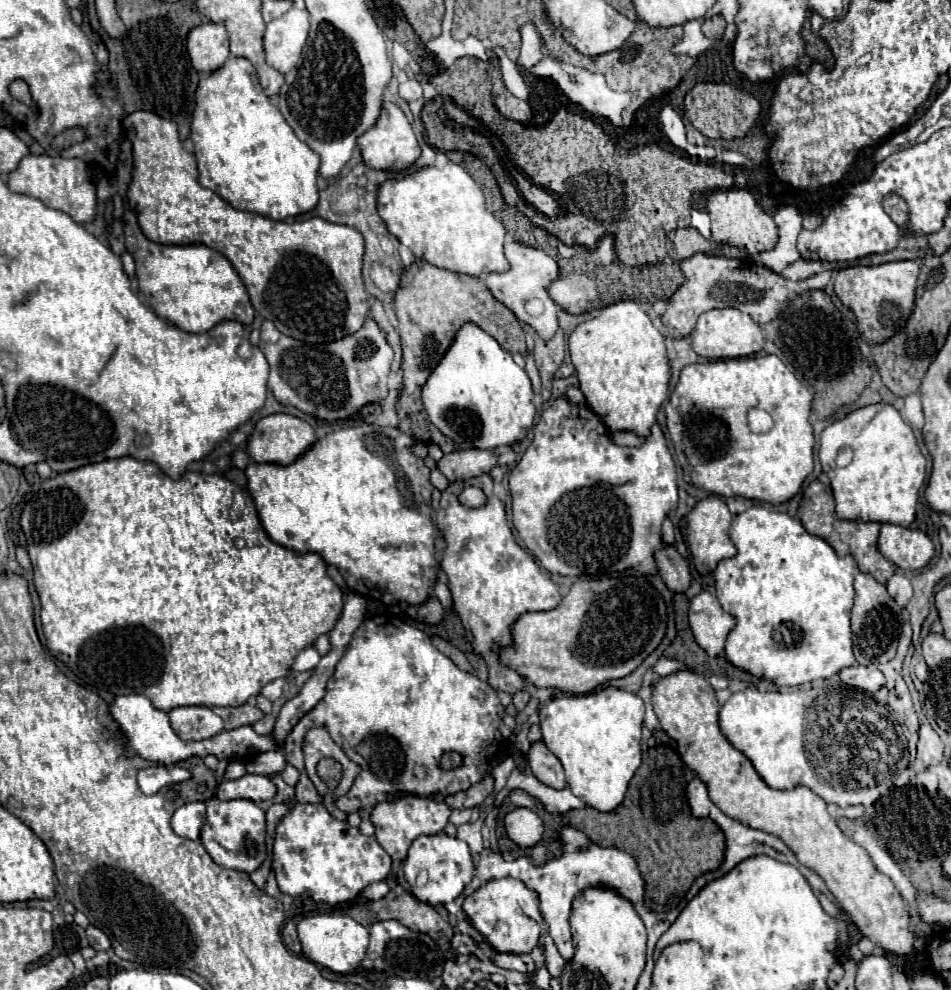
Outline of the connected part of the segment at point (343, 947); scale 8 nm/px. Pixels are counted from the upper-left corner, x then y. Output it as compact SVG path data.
M317 913L305 917L298 922L298 938L308 960L340 974L352 972L362 962L368 948L368 930L344 913Z

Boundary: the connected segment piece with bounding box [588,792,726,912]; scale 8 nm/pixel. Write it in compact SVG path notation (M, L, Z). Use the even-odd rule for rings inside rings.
M628 792L620 808L606 812L604 818L596 808L588 808L588 834L594 842L622 848L638 860L642 876L650 876L650 880L646 880L646 906L656 912L668 912L676 908L694 880L704 872L716 870L724 862L726 852L724 832L710 818L694 818L688 814L688 808L684 808L674 820L666 824L652 824L652 820L642 814L640 798L634 792ZM656 826L658 830L654 830Z

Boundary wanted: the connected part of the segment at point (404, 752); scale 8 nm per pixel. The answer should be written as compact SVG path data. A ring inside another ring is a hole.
M374 616L362 622L354 632L344 656L336 664L332 678L328 680L324 698L300 718L284 744L286 762L300 772L296 784L298 802L322 802L314 784L302 772L302 738L308 728L322 726L328 730L332 740L344 748L344 754L362 766L362 774L344 796L344 812L358 812L360 808L376 806L382 800L400 794L418 796L450 796L468 790L472 784L488 774L488 760L496 752L502 736L498 732L498 722L504 716L504 706L488 682L478 680L454 666L450 658L436 650L430 636L398 618ZM444 752L458 752L464 762L458 768L440 768L440 758Z

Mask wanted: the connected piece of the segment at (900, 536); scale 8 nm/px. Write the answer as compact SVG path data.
M882 524L880 552L902 570L920 570L934 558L934 544L922 530Z

